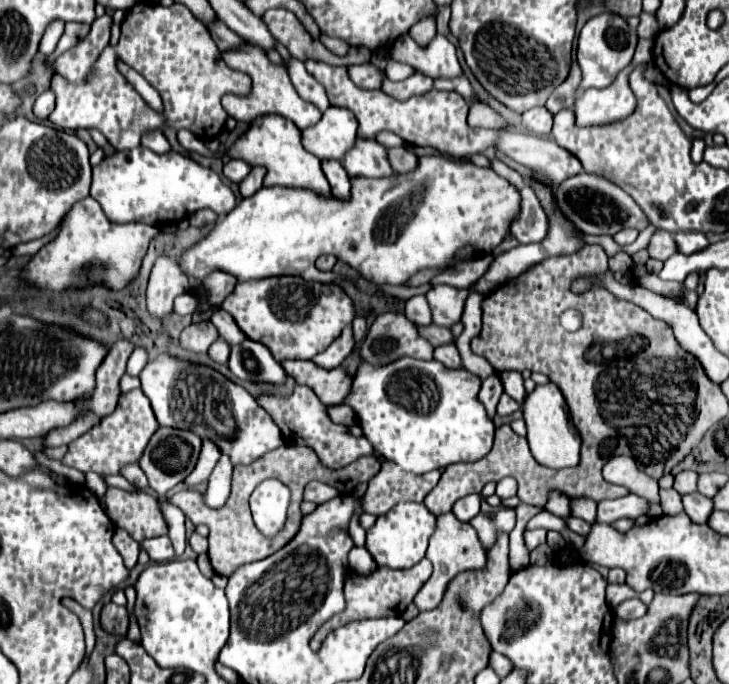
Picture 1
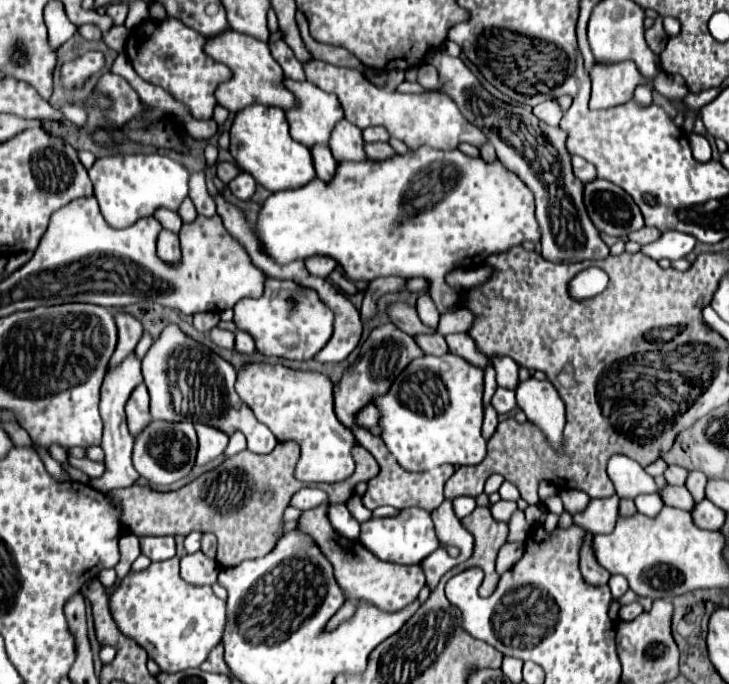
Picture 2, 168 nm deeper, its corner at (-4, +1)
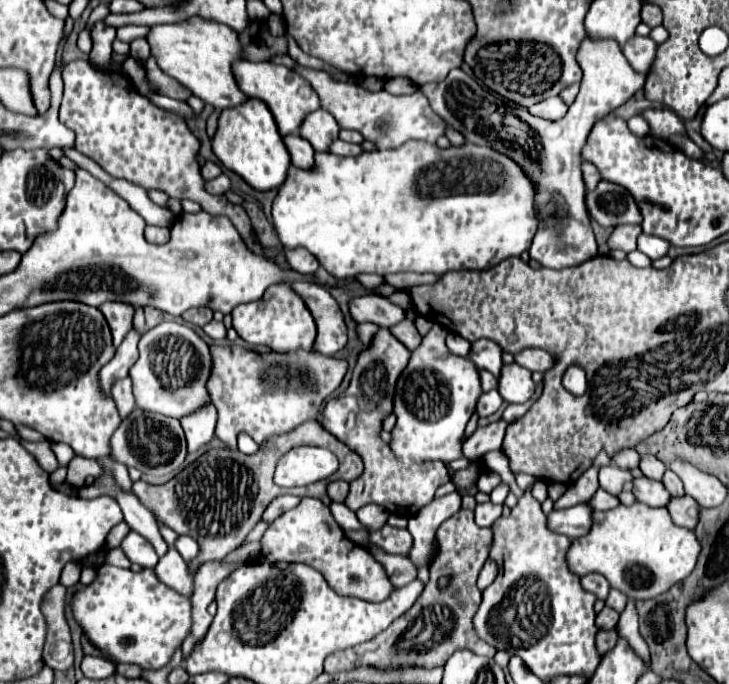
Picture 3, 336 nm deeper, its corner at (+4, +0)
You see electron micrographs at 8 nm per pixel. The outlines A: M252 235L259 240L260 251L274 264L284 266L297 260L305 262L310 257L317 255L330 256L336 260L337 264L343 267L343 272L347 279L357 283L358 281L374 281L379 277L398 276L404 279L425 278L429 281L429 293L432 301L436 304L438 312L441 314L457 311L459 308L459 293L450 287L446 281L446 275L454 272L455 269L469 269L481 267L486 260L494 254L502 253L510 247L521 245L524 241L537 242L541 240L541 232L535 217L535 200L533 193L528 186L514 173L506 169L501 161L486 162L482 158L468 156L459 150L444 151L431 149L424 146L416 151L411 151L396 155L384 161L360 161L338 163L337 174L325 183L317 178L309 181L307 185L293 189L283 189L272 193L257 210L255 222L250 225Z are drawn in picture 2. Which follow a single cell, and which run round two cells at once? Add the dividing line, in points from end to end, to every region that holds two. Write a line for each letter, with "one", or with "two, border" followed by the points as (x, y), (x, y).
A: one

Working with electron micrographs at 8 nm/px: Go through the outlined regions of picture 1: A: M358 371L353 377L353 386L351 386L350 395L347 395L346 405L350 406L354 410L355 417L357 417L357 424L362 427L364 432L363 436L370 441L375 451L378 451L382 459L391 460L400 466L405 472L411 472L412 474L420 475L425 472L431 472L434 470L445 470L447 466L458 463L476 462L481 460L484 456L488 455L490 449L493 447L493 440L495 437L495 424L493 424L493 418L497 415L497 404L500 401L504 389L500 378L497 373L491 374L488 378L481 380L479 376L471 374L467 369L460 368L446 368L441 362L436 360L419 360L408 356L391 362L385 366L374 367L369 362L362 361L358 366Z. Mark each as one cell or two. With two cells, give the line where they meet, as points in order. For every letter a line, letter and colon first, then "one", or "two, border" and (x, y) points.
A: two, border (482, 380), (478, 399), (485, 413), (491, 419)

